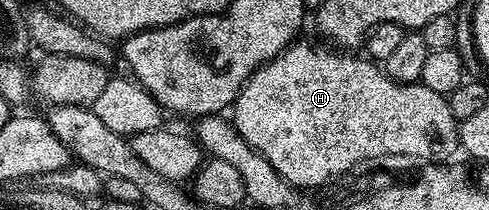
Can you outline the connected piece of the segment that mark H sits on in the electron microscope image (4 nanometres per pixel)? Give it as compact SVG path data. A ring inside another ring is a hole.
M301 43L290 44L280 56L268 60L241 87L240 94L231 105L234 130L294 189L317 188L351 171L356 164L365 164L380 156L422 160L422 165L428 166L448 161L452 157L449 155L458 151L459 122L451 114L446 97L435 94L435 90L427 90L427 86L420 82L395 82L374 61L360 55L346 54L324 43Z

